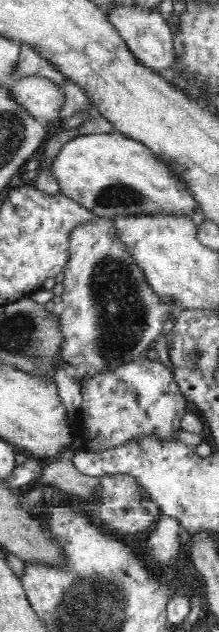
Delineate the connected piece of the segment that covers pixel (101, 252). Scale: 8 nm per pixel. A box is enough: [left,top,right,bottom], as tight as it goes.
[57,215,176,386]

